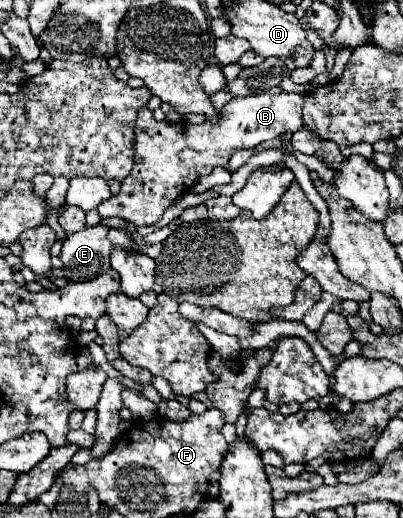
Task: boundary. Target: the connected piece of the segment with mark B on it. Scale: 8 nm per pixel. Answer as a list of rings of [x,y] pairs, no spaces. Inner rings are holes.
[[[279,86],[263,92],[263,94],[253,94],[253,96],[243,96],[243,98],[233,98],[229,100],[223,108],[221,108],[221,118],[217,124],[213,122],[203,122],[203,124],[187,124],[187,122],[157,122],[153,118],[153,114],[149,112],[149,108],[141,108],[137,114],[137,122],[135,122],[135,164],[133,164],[133,172],[123,180],[121,184],[121,192],[109,200],[105,200],[97,210],[101,218],[109,218],[109,216],[119,216],[127,222],[133,222],[135,226],[147,226],[147,224],[155,224],[161,214],[167,210],[167,206],[177,200],[181,194],[189,192],[193,188],[193,184],[201,178],[211,174],[211,170],[215,166],[229,166],[229,158],[233,152],[237,150],[245,150],[251,146],[257,146],[263,140],[273,140],[279,134],[285,132],[297,132],[299,128],[303,128],[303,120],[301,120],[301,108],[303,108],[303,96],[301,94],[289,94],[285,90],[281,90]]]

